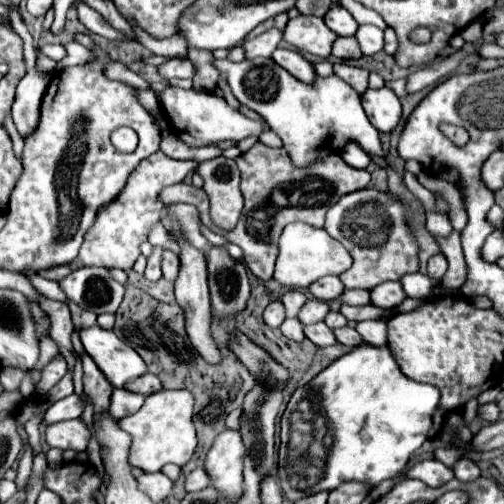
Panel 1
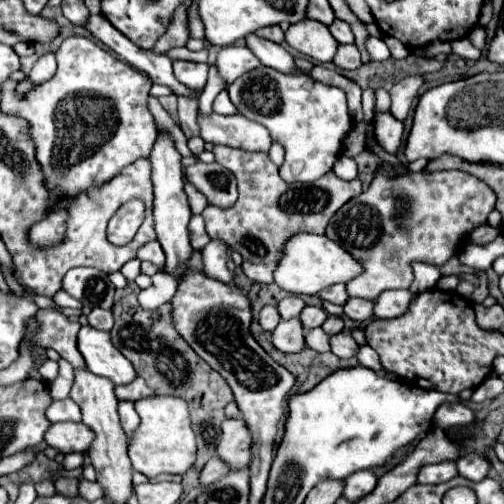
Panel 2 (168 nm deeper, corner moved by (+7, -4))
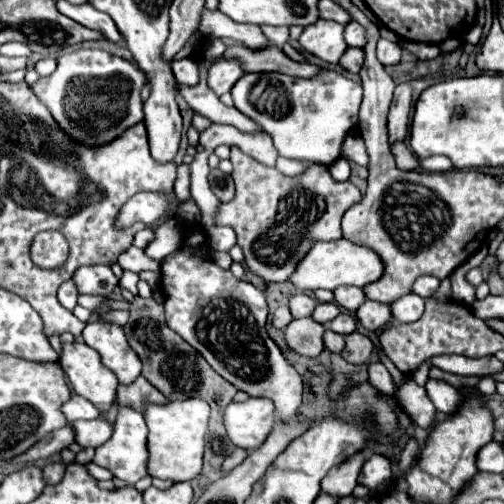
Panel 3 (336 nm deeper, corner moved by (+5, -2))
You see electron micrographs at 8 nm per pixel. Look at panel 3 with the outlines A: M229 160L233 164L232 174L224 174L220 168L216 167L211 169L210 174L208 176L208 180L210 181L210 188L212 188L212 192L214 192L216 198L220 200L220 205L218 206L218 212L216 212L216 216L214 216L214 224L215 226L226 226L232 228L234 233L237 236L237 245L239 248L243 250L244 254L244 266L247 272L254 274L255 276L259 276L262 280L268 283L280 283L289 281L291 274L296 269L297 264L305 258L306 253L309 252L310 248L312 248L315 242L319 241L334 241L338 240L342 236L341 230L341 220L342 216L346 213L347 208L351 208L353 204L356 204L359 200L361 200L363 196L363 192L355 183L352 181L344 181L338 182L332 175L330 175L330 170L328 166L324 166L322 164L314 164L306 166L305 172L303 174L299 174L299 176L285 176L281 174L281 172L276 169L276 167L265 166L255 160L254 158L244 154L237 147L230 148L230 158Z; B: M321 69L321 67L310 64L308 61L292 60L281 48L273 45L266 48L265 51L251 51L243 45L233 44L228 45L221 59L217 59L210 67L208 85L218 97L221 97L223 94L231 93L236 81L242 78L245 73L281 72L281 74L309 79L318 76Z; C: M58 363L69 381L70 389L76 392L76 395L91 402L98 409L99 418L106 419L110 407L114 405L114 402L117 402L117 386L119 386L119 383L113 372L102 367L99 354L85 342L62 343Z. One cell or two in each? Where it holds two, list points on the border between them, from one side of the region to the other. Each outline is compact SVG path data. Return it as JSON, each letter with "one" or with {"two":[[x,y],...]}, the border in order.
{"A":{"two":[[231,174],[234,183],[234,195],[228,201],[221,203]]},"B":{"two":[[221,58],[238,58],[245,72]]},"C":"one"}

